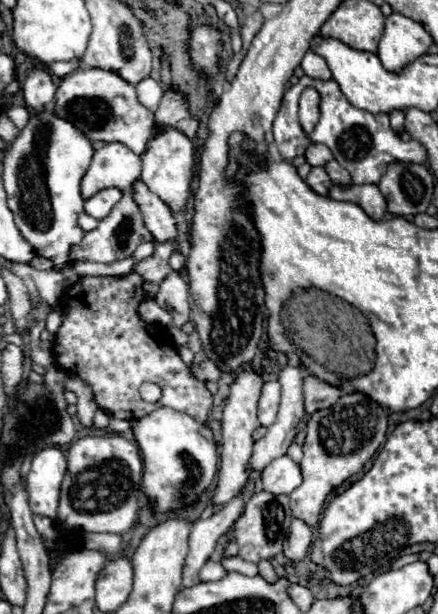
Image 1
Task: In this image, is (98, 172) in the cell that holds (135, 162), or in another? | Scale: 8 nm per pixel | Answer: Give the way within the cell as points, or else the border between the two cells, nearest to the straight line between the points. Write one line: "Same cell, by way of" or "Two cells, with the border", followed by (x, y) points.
Same cell, by way of (118, 171)

